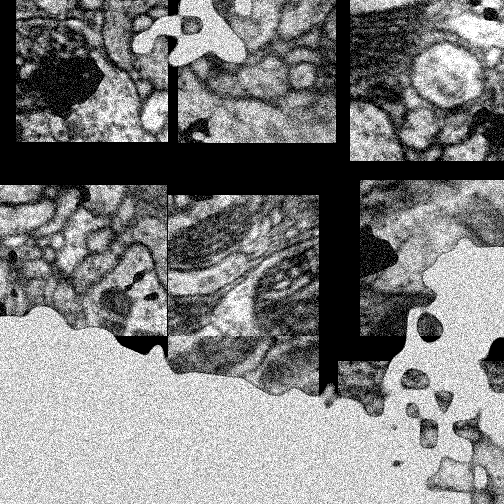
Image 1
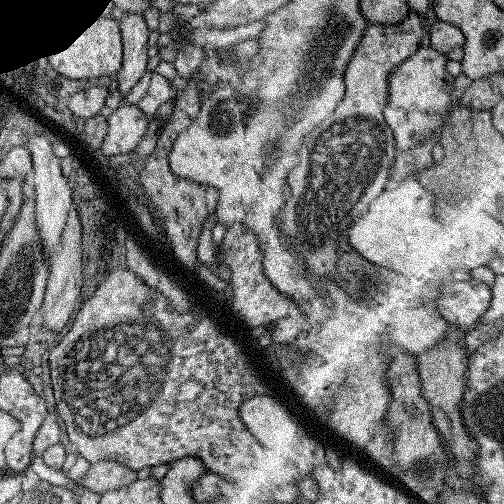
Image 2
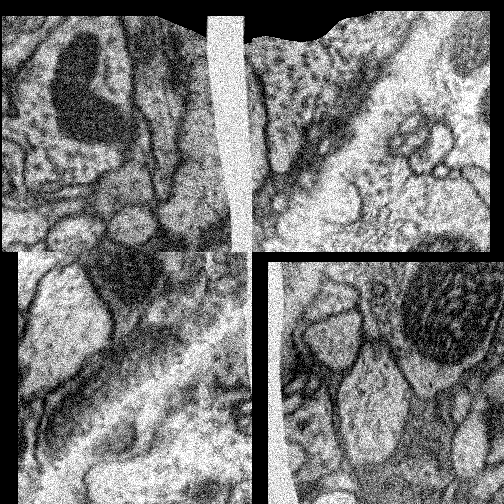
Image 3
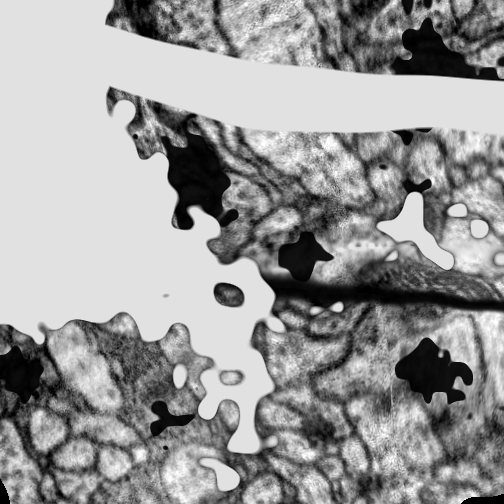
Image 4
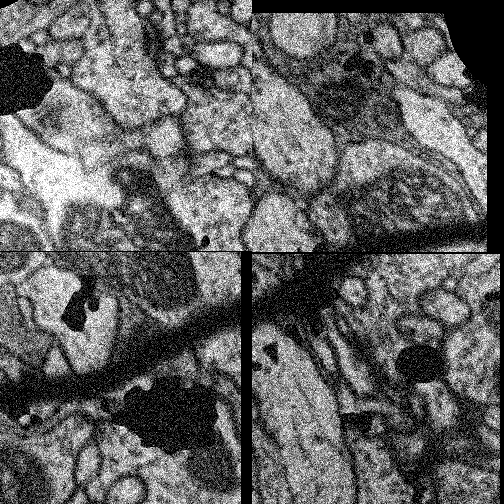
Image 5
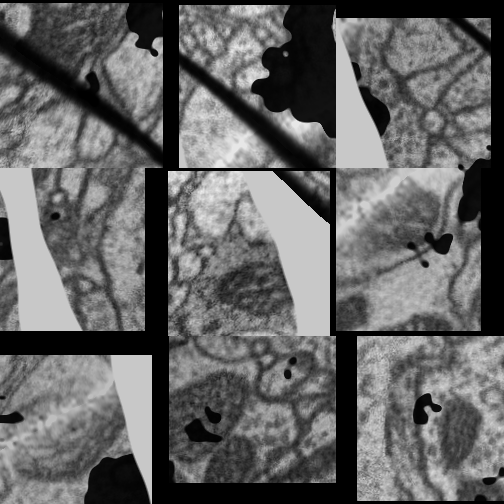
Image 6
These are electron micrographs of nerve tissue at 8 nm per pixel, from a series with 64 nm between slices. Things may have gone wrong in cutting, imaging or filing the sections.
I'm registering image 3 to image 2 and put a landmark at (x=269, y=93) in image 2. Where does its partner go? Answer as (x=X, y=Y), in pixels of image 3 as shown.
(x=153, y=498)

